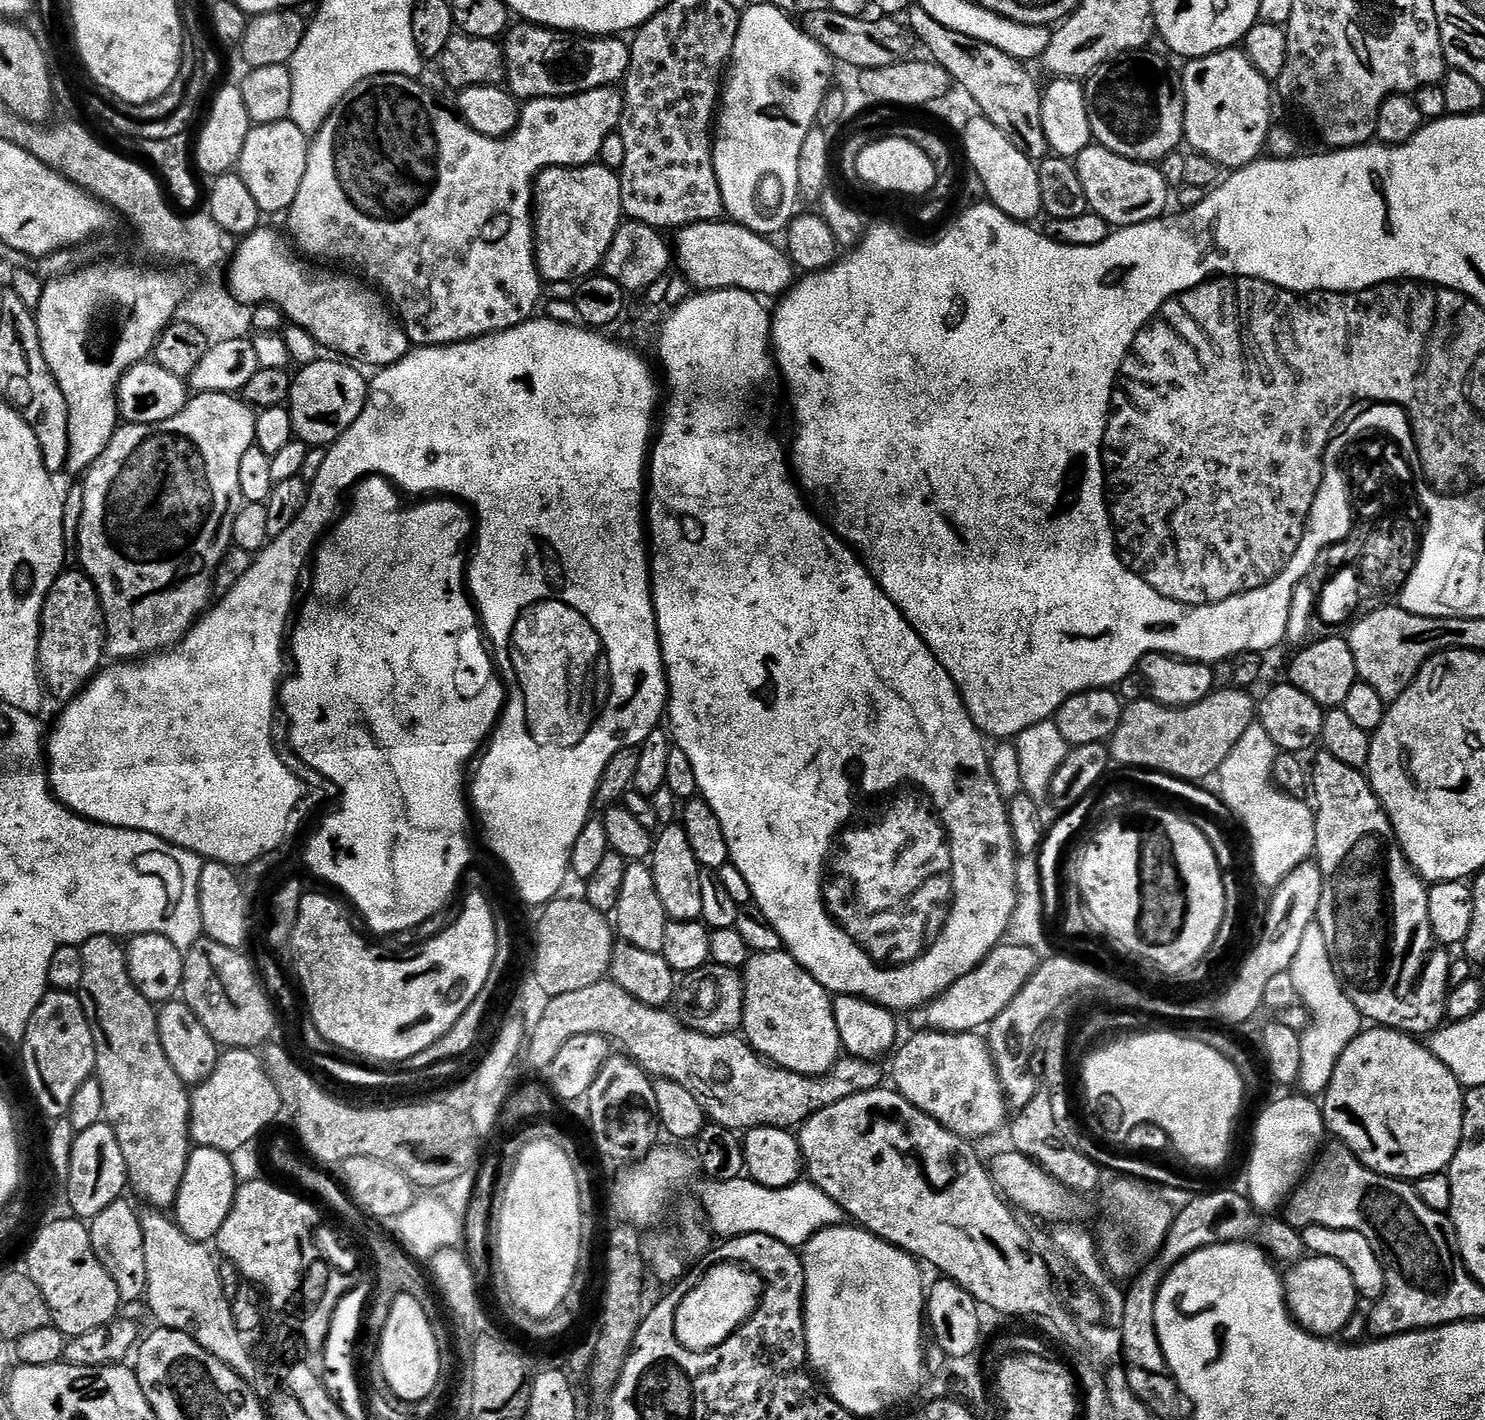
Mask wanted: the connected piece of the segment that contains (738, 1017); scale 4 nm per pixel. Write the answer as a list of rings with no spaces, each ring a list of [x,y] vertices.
[[[709,963],[693,972],[683,973],[674,993],[674,1015],[687,1028],[711,1036],[735,1033],[744,1023],[744,982],[735,968]]]

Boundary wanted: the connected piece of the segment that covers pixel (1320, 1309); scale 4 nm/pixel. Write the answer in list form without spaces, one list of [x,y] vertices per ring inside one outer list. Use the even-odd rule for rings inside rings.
[[[1313,1255],[1295,1261],[1289,1268],[1292,1269],[1288,1276],[1286,1272],[1283,1282],[1292,1319],[1315,1336],[1335,1337],[1358,1312],[1358,1297],[1350,1270],[1346,1270],[1342,1262],[1334,1262],[1334,1258]]]

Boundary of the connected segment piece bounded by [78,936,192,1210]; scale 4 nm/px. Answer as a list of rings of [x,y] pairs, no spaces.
[[[95,936],[90,938],[85,944],[79,945],[82,954],[82,966],[84,967],[84,977],[78,989],[78,995],[84,1013],[88,1015],[88,1020],[92,1024],[92,1033],[96,1039],[96,1071],[95,1075],[100,1076],[100,1096],[104,1099],[104,1112],[106,1122],[114,1130],[114,1134],[118,1138],[118,1146],[122,1146],[122,1155],[126,1160],[128,1167],[128,1183],[131,1191],[134,1190],[142,1199],[156,1210],[168,1210],[176,1203],[176,1195],[182,1186],[182,1178],[186,1174],[186,1166],[188,1165],[188,1153],[190,1151],[190,1129],[192,1127],[192,1101],[190,1099],[189,1089],[182,1082],[182,1078],[178,1078],[178,1074],[174,1074],[174,1066],[170,1066],[170,1058],[166,1058],[166,1050],[162,1050],[162,1042],[158,1034],[158,1015],[157,1009],[151,1000],[147,1000],[138,989],[132,985],[132,979],[128,976],[128,953],[125,945],[121,943],[115,936]]]

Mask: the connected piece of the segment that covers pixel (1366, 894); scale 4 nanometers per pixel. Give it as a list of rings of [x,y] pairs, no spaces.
[[[1320,750],[1316,756],[1316,765],[1312,768],[1312,788],[1316,791],[1316,804],[1314,803],[1314,815],[1316,818],[1316,851],[1315,859],[1320,865],[1322,882],[1322,902],[1318,906],[1316,923],[1322,926],[1322,934],[1326,937],[1326,950],[1330,950],[1330,962],[1334,966],[1336,976],[1344,985],[1344,992],[1354,1002],[1354,1006],[1360,1011],[1365,1021],[1382,1028],[1392,1028],[1396,1032],[1405,1033],[1413,1038],[1424,1038],[1436,1031],[1445,1023],[1450,983],[1448,984],[1448,952],[1444,946],[1438,946],[1436,935],[1432,933],[1430,926],[1430,906],[1428,905],[1429,885],[1421,880],[1417,872],[1412,868],[1412,863],[1404,857],[1404,851],[1396,842],[1396,835],[1392,824],[1388,820],[1384,807],[1376,797],[1376,791],[1372,789],[1367,775],[1359,768],[1346,766],[1346,762],[1340,762],[1328,751]]]

